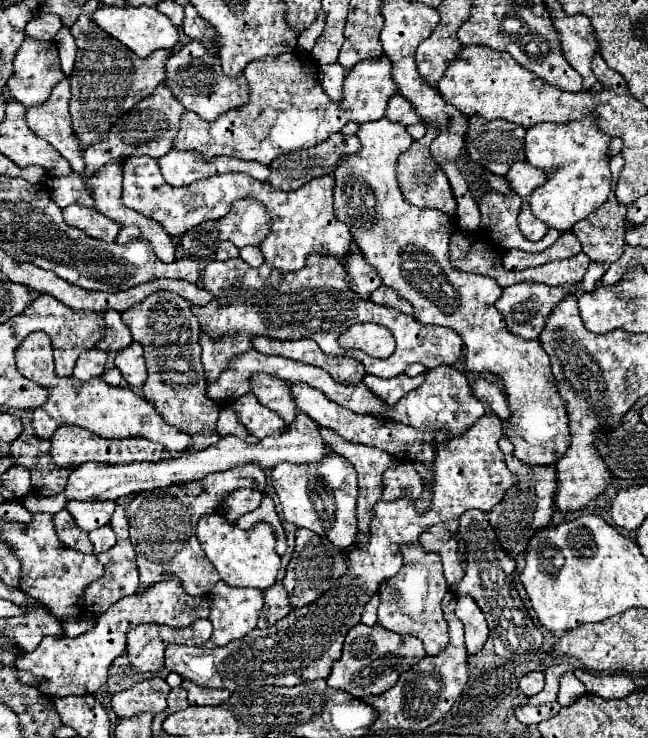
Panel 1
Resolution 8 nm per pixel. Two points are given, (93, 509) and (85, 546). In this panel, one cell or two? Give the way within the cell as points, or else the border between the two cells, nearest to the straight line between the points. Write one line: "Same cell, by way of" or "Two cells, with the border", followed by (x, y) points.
Two cells, with the border (65, 509), (72, 515), (78, 528), (88, 533)

